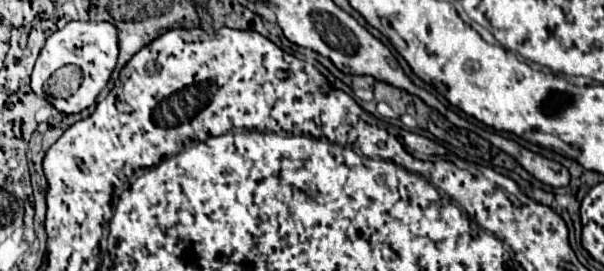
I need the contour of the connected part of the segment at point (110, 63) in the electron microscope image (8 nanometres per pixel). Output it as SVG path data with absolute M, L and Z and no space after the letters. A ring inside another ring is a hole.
M72 20L68 22L64 28L56 30L44 44L44 48L40 50L40 56L34 64L34 72L32 72L32 90L42 96L48 98L48 94L44 94L42 86L44 82L50 78L50 74L54 70L58 70L60 66L66 64L76 64L82 68L84 72L84 80L78 88L78 92L66 100L50 100L60 112L64 114L78 114L84 108L88 108L90 104L96 102L96 96L104 90L104 86L110 80L110 74L116 66L118 60L118 32L114 28L114 24L110 22L80 22L80 20Z

